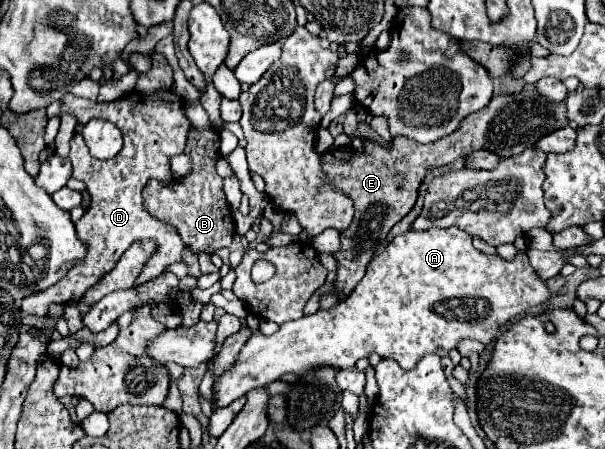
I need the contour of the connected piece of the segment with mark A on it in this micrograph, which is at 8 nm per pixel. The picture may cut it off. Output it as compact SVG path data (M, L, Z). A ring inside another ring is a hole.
M434 227L434 229L426 229L426 231L406 231L406 233L398 235L382 253L374 255L372 263L368 265L368 271L366 271L364 279L356 285L356 289L350 293L350 297L348 297L346 301L338 303L334 309L326 309L326 311L320 309L320 311L316 311L314 315L308 315L308 317L302 317L302 319L296 319L296 321L288 321L288 323L280 325L280 329L278 329L274 335L270 335L270 337L266 337L266 335L262 335L262 333L258 331L258 317L254 314L248 314L246 323L252 329L252 336L248 339L248 343L242 347L242 351L238 353L236 363L234 363L226 373L222 373L222 377L218 377L218 381L214 381L214 385L212 385L212 407L214 407L214 409L226 407L226 405L230 405L232 401L236 401L238 397L246 395L248 391L258 389L258 387L264 387L264 385L276 381L280 375L286 375L286 373L298 373L298 375L300 375L300 373L306 373L306 371L316 369L316 367L322 367L322 365L332 365L332 367L344 369L344 367L352 367L358 359L368 357L368 353L378 353L380 357L394 359L402 369L412 369L412 367L414 367L424 355L428 355L428 353L436 353L436 355L440 355L440 357L446 357L448 351L456 347L458 339L464 339L464 337L472 337L472 339L478 339L480 343L488 345L488 343L492 343L492 339L496 337L498 327L506 325L512 317L524 315L524 313L526 313L528 309L532 309L534 305L544 303L548 297L550 297L550 291L546 289L544 281L538 279L538 275L532 271L532 267L530 267L526 255L516 255L512 261L504 261L504 259L500 259L498 255L484 255L484 253L478 253L478 251L474 249L474 245L472 245L472 237L470 237L468 233L464 233L462 229L458 229L458 227L450 227L450 229L436 229L436 227Z

